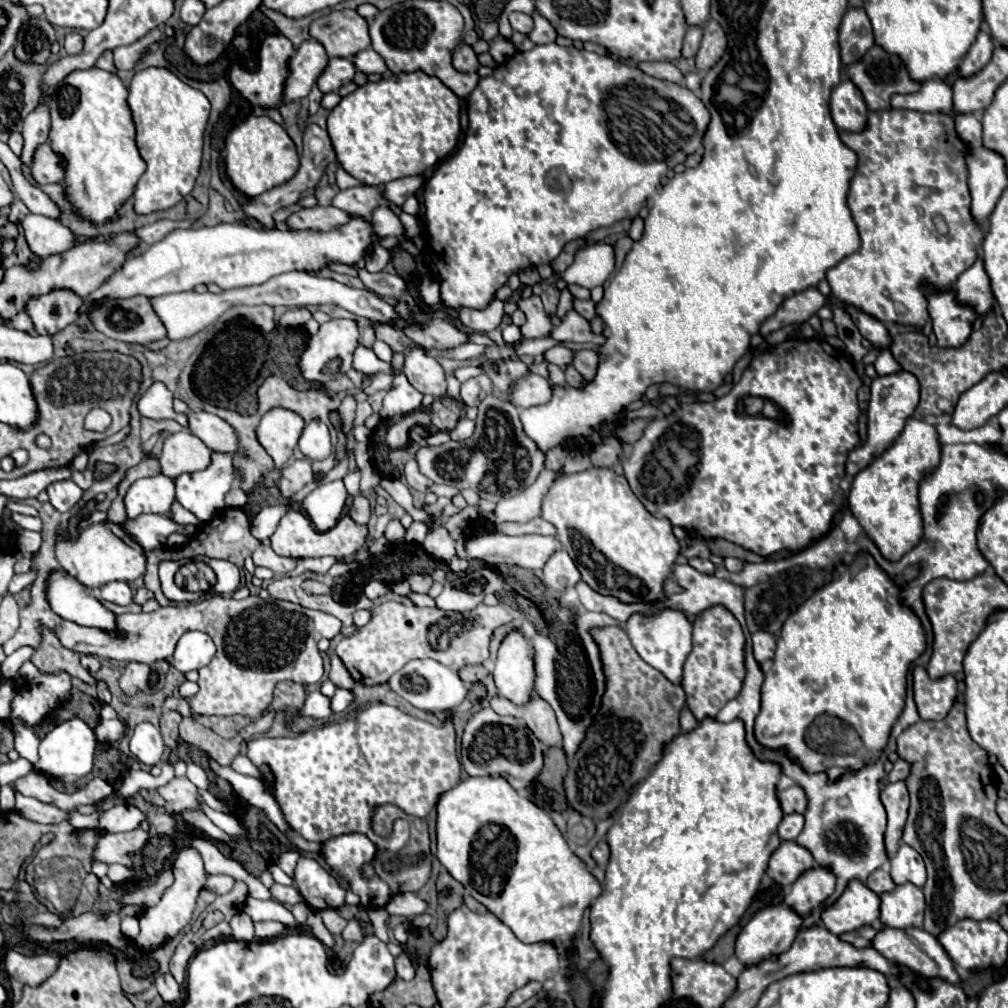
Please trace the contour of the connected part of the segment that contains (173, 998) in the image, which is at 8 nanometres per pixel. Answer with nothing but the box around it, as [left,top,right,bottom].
[156,974,182,1004]

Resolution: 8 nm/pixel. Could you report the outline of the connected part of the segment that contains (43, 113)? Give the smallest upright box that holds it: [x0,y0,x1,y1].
[20,104,50,166]

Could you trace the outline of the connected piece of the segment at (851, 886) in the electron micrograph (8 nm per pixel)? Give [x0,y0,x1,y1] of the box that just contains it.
[822,880,880,934]

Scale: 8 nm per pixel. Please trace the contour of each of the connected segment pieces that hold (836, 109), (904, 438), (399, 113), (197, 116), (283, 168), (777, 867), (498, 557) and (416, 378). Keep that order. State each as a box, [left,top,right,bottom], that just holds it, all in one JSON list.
[[830,80,868,132],[848,416,940,560],[328,72,460,186],[128,68,210,216],[226,115,298,196],[768,842,816,886],[456,534,562,570],[404,346,446,398]]

